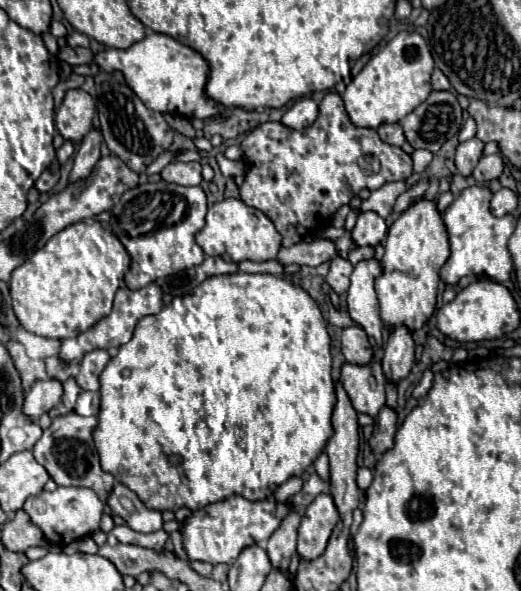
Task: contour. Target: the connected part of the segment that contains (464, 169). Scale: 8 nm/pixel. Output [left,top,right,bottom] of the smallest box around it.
[456,138,484,176]

